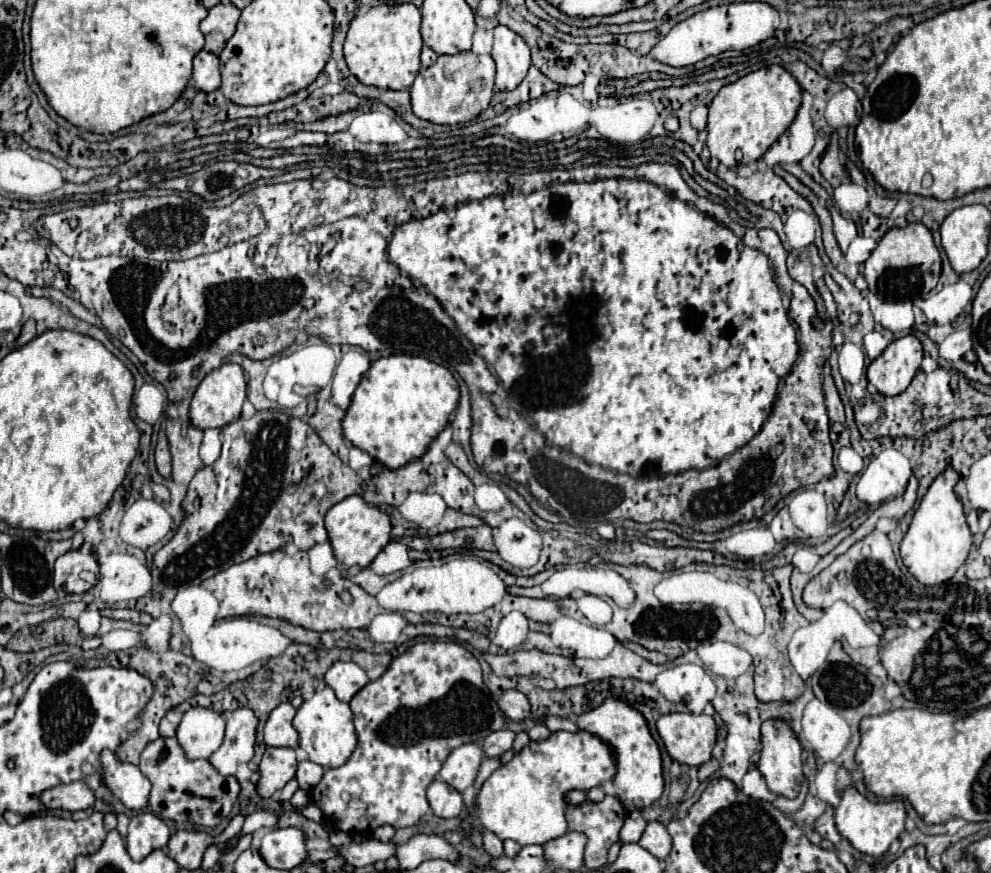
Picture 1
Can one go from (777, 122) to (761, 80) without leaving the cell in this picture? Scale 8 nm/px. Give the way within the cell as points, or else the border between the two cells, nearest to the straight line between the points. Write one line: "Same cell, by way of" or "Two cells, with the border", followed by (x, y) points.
Same cell, by way of (774, 101)

